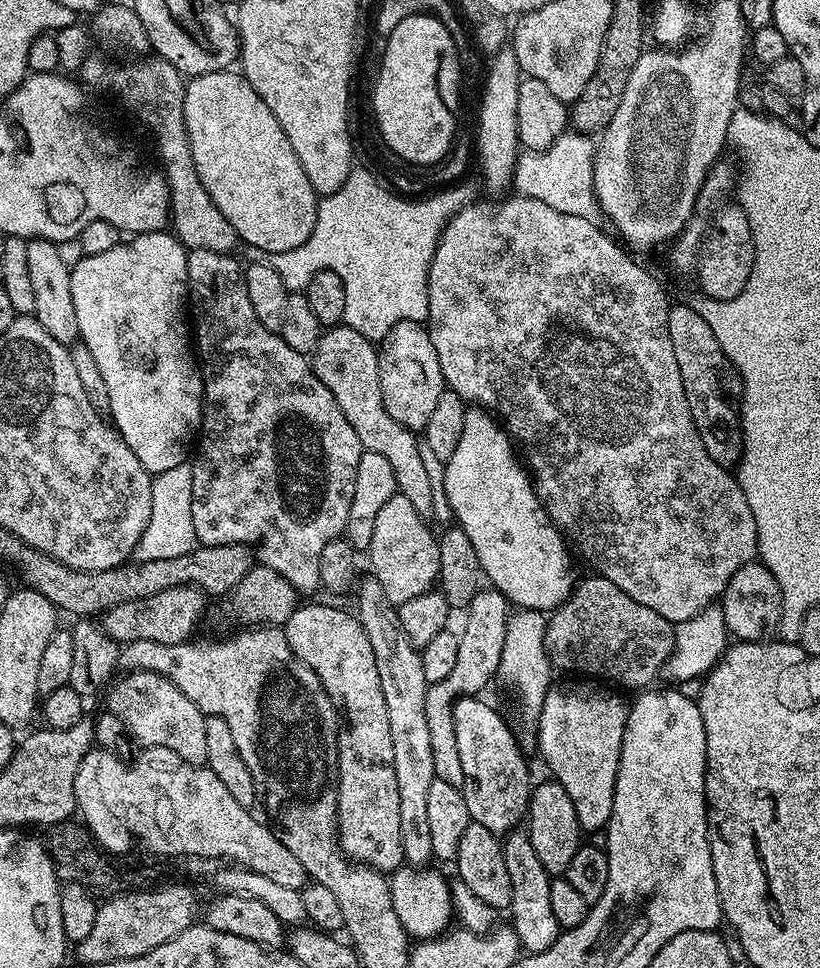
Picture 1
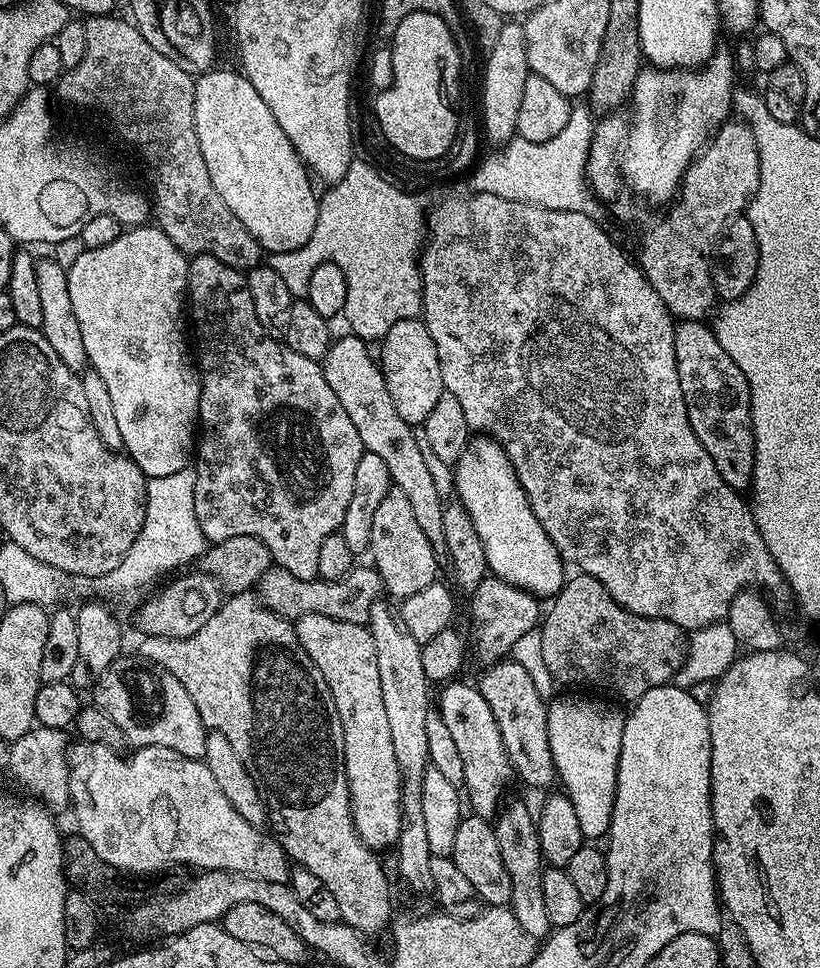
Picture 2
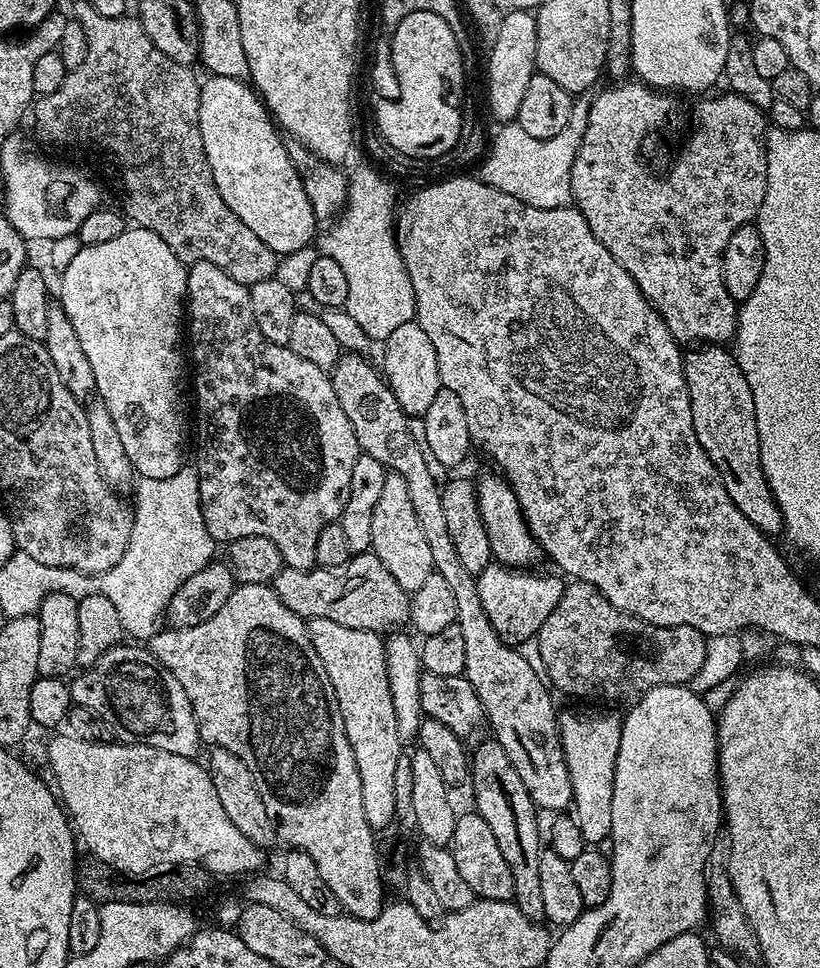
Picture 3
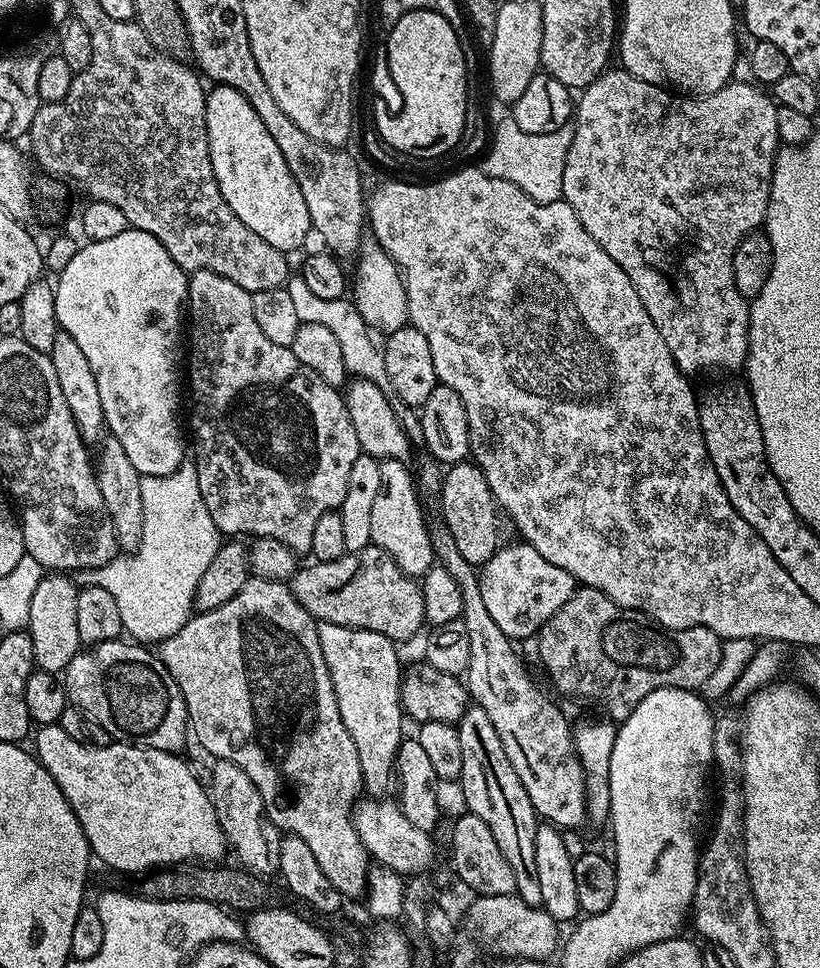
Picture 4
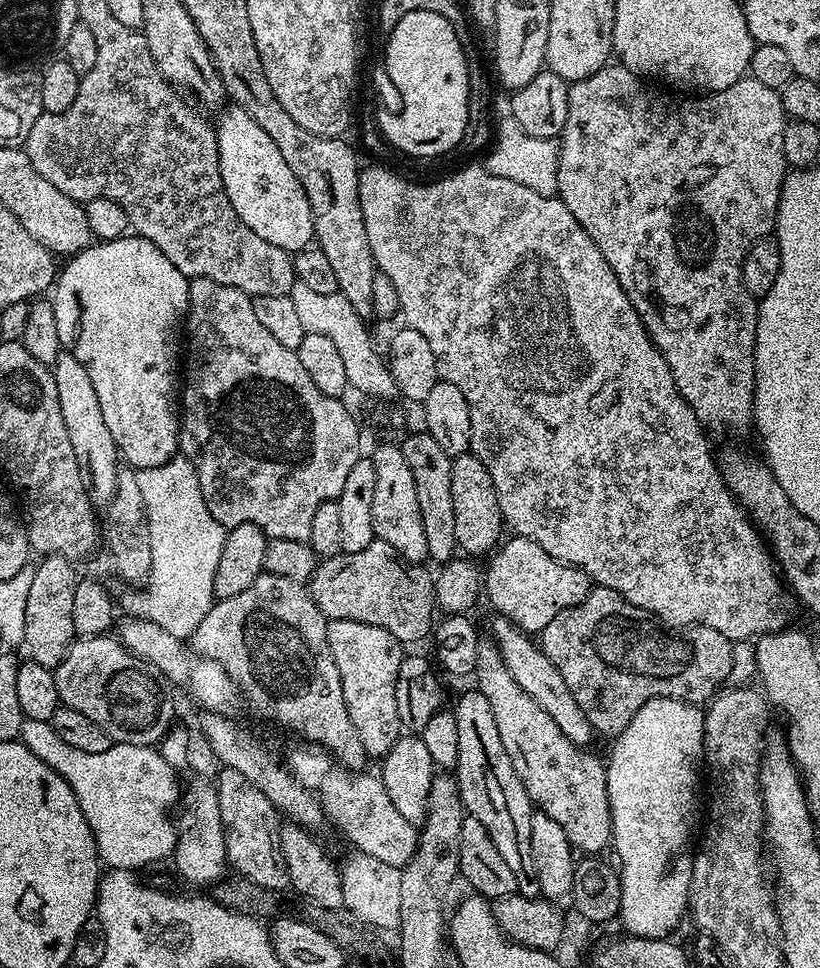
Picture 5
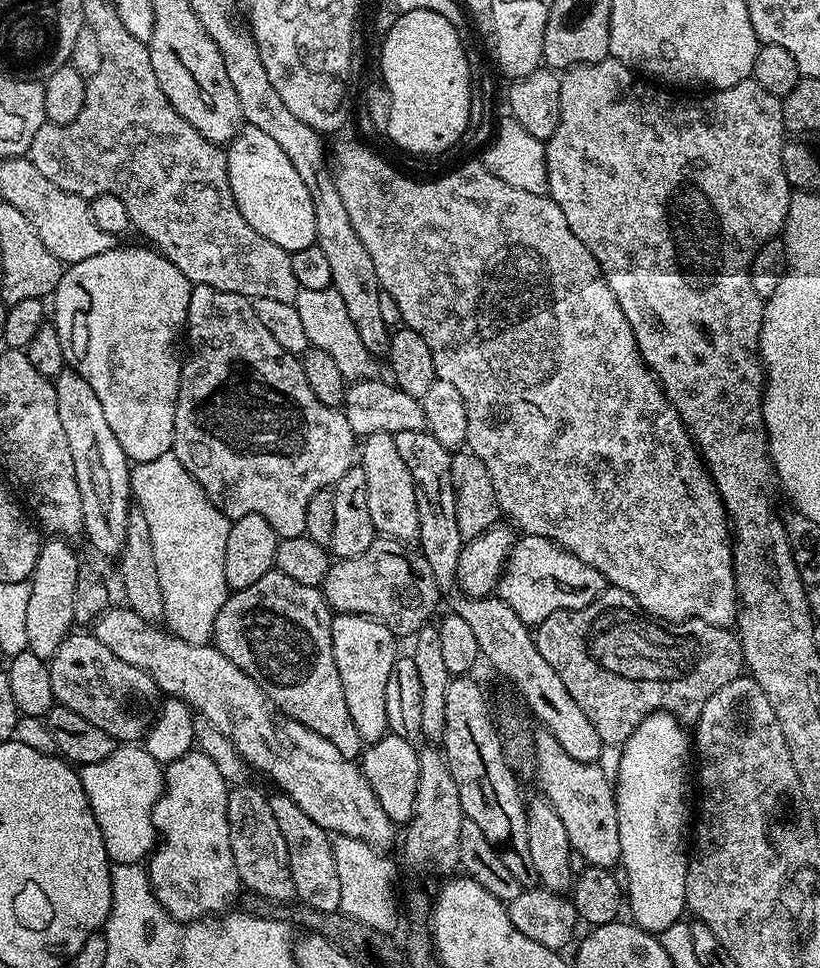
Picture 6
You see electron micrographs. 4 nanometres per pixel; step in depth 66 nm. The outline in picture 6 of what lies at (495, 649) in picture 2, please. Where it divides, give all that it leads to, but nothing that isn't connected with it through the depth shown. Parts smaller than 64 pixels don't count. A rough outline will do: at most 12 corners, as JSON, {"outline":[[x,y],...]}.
{"outline":[[545,536],[513,544],[496,594],[524,624],[581,609],[604,576]]}

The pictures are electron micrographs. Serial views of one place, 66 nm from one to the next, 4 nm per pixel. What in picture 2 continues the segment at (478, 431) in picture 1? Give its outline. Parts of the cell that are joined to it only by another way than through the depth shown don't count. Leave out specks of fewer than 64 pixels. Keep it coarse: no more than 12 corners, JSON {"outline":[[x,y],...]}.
{"outline":[[490,436],[454,466],[488,571],[537,598],[566,579],[518,474]]}

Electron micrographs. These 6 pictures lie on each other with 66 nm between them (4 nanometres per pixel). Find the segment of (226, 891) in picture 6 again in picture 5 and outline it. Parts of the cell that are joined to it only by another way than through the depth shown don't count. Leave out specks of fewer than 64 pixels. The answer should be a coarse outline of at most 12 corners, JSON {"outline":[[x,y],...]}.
{"outline":[[215,783],[178,801],[174,853],[188,884],[211,886],[229,862]]}

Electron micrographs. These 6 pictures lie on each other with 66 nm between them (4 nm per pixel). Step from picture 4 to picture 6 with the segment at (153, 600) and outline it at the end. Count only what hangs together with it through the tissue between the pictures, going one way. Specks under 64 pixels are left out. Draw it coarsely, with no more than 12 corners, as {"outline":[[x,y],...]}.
{"outline":[[170,451],[133,463],[163,623],[212,640],[232,521]]}

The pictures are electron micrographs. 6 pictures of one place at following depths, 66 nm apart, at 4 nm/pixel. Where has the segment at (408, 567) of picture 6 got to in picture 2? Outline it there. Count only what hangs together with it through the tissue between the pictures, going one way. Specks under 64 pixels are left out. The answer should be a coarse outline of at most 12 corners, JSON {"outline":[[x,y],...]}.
{"outline":[[375,567],[337,580],[268,568],[260,601],[283,620],[364,624],[384,584]]}

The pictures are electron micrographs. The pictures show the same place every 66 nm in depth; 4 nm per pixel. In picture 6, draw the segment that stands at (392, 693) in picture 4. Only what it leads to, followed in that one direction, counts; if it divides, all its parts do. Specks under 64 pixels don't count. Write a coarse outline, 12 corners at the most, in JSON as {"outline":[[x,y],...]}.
{"outline":[[354,618],[346,706],[365,745],[389,735],[386,682],[397,637]]}

